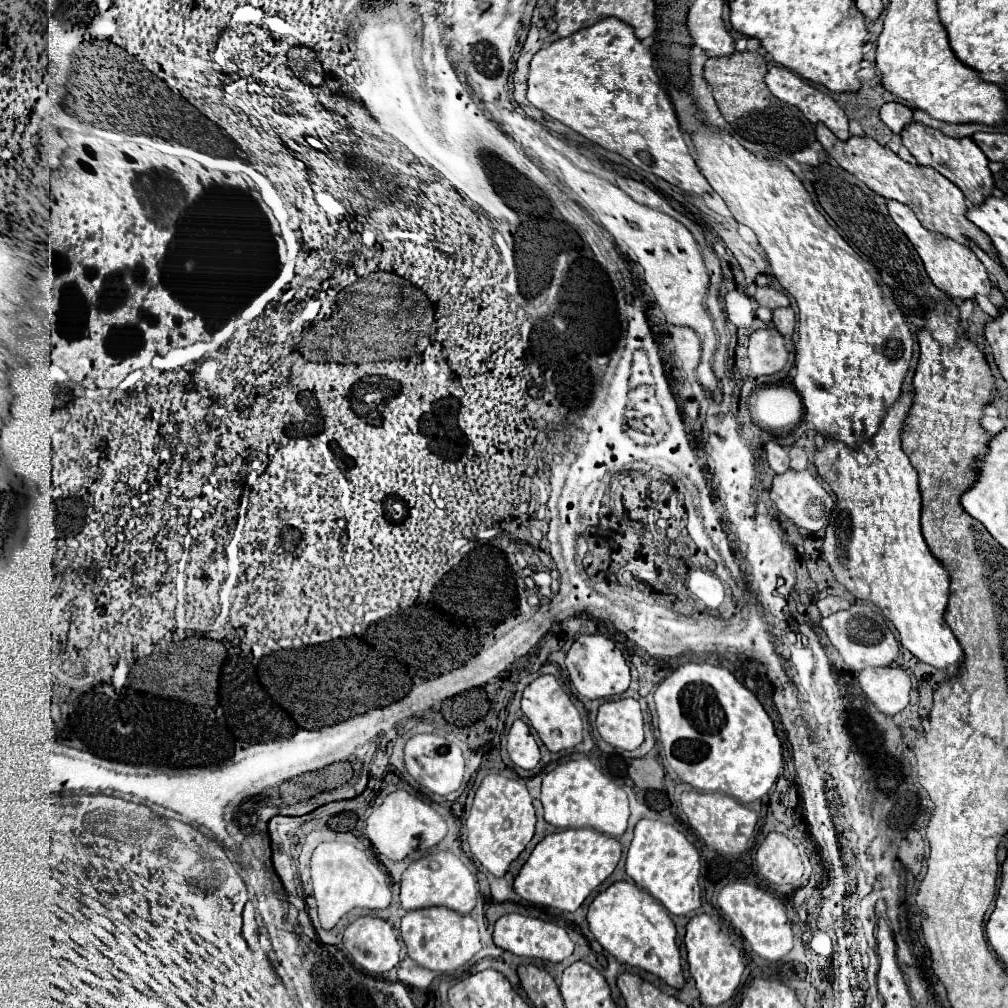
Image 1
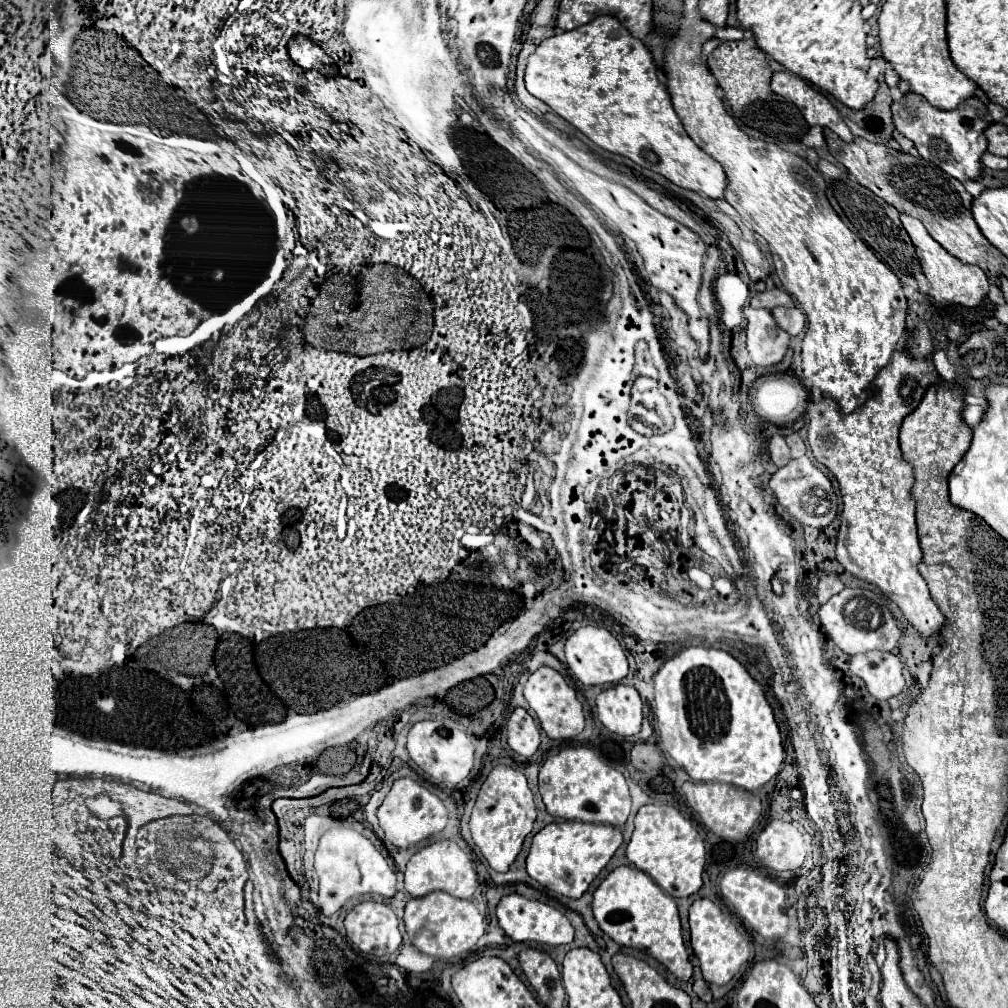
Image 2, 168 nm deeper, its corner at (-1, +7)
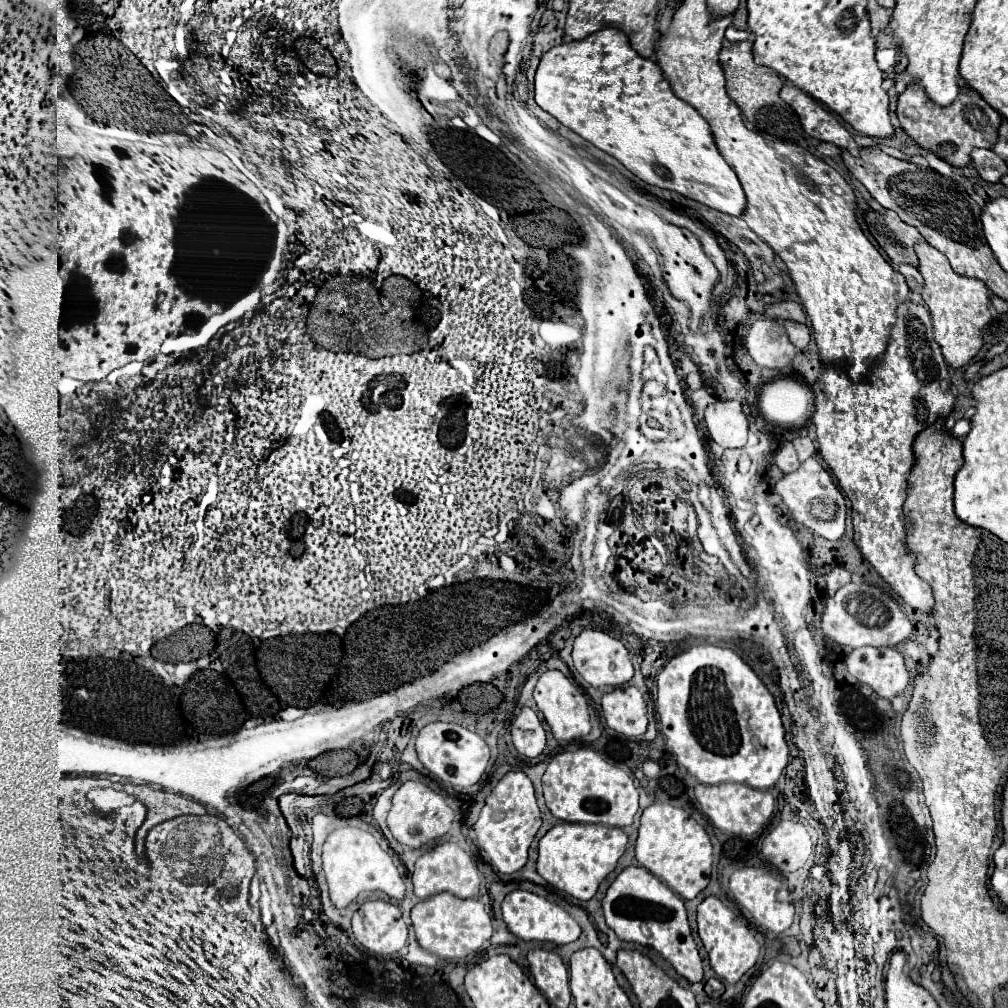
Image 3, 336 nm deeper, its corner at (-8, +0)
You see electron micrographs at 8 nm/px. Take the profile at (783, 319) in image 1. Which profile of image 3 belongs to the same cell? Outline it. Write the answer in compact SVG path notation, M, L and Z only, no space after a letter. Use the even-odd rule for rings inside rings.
M784 322L784 328L788 332L788 338L790 342L796 346L796 348L806 348L808 342L810 342L810 330L806 324L798 324L798 322Z

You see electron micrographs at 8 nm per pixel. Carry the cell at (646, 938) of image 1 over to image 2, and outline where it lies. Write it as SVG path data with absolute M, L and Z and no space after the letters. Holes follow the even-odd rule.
M635 867L613 869L593 893L593 915L601 931L607 933L617 945L645 951L647 955L663 963L677 979L691 979L693 967L683 945L675 899L663 893L663 889L659 889L647 873Z

